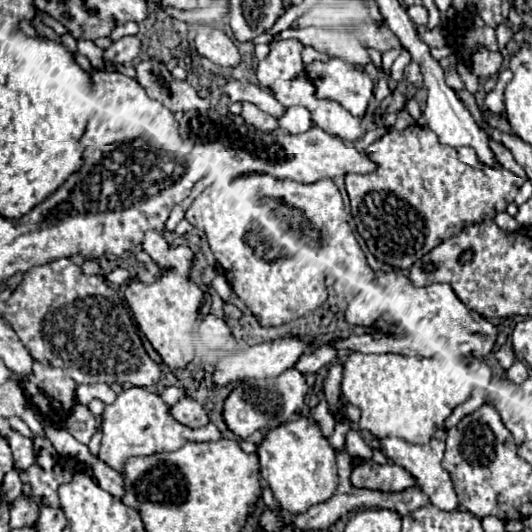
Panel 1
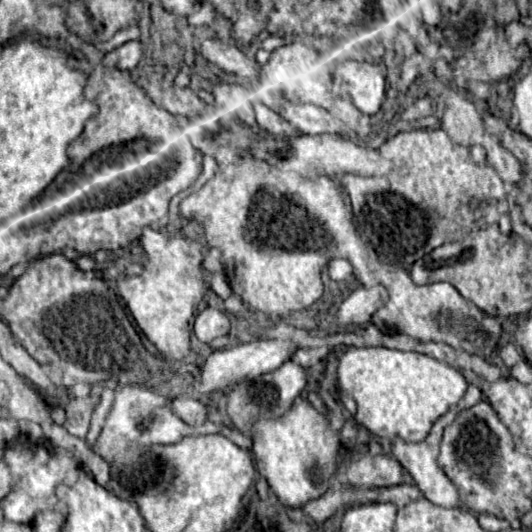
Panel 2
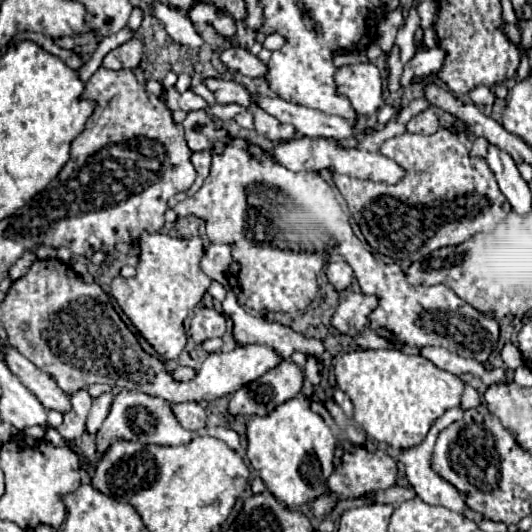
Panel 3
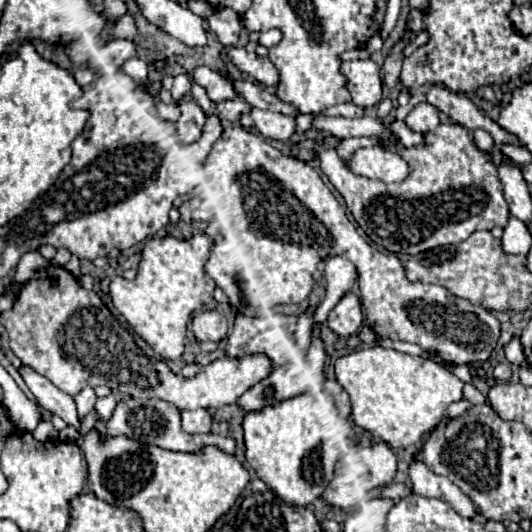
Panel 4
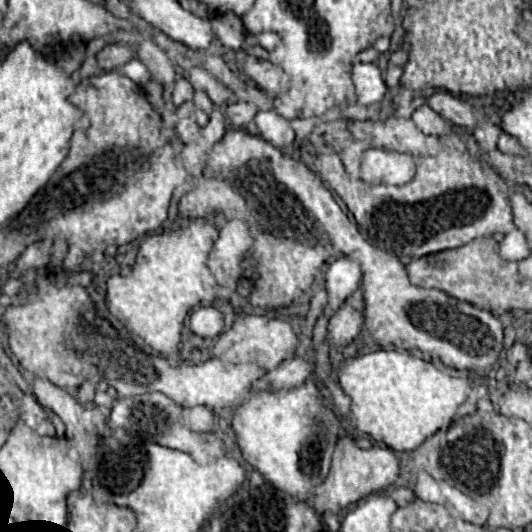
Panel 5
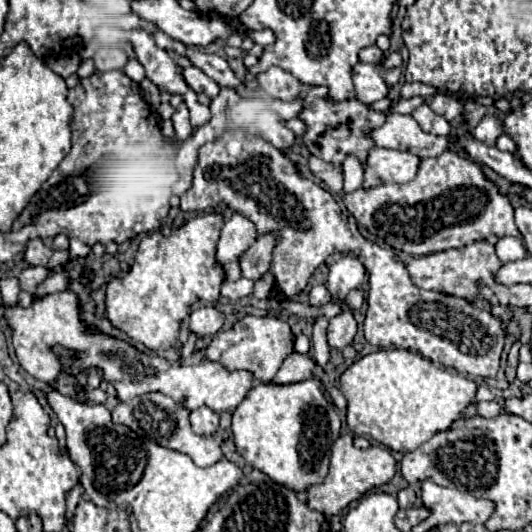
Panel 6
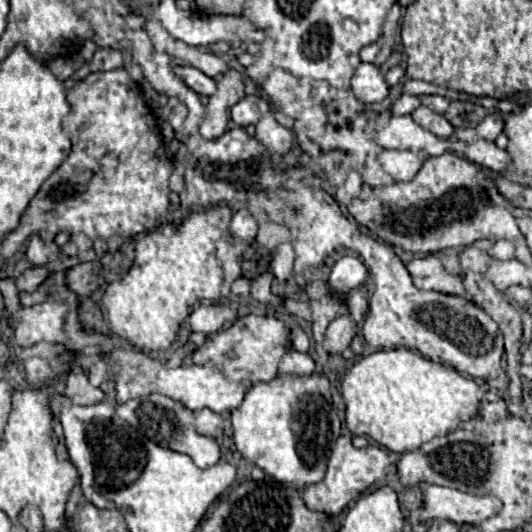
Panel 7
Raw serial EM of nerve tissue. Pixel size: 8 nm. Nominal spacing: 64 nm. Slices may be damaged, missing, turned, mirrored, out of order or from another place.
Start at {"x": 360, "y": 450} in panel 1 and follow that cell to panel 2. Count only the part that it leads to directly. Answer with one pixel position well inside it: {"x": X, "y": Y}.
{"x": 348, "y": 437}

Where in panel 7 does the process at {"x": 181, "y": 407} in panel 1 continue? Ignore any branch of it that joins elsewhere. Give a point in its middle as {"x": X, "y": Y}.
{"x": 210, "y": 425}

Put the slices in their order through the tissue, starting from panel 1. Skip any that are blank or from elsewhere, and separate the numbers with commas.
1, 2, 3, 4, 5, 6, 7

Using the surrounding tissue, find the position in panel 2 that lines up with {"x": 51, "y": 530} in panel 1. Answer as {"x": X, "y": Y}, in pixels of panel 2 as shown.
{"x": 47, "y": 525}

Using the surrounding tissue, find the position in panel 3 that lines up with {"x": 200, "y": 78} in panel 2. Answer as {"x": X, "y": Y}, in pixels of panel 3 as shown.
{"x": 204, "y": 76}

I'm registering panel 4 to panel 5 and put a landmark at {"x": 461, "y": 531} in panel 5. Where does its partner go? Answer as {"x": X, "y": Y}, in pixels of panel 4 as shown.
{"x": 459, "y": 528}

